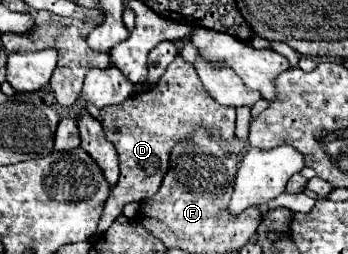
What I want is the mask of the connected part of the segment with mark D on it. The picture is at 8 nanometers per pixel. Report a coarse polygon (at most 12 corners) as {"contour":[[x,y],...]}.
{"contour":[[180,55],[160,81],[102,111],[120,159],[104,233],[130,201],[152,197],[170,151],[200,127],[234,139]]}

